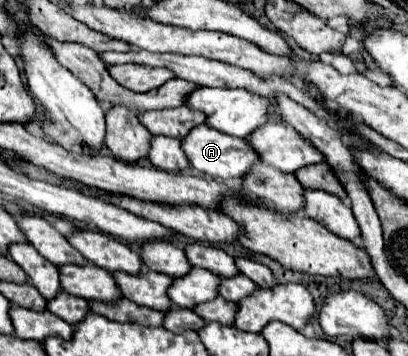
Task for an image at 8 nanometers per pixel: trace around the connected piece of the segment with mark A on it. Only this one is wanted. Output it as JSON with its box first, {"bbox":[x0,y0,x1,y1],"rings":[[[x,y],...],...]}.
{"bbox":[182,125,260,190],"rings":[[[206,125],[194,127],[182,139],[182,147],[186,149],[186,155],[188,155],[188,161],[192,163],[192,167],[196,167],[200,173],[208,173],[212,177],[218,177],[226,185],[237,190],[242,189],[243,178],[250,173],[252,165],[256,161],[260,161],[258,153],[254,151],[254,147],[248,141],[244,141],[240,137],[226,135],[226,133],[216,131],[216,129],[210,129]]]}

